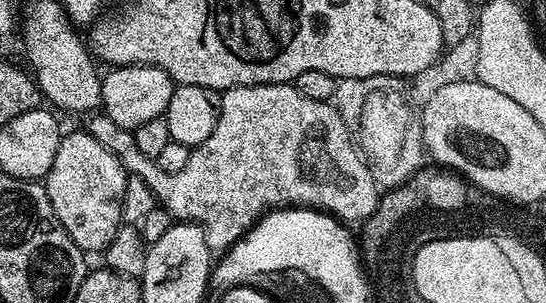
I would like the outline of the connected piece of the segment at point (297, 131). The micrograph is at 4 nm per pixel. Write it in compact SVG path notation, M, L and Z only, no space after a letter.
M289 82L233 86L225 91L220 104L220 120L216 120L212 136L191 149L188 164L184 164L182 171L171 174L160 172L153 158L144 156L144 152L136 148L134 131L120 128L112 116L98 112L87 117L85 122L88 133L120 160L127 175L140 176L140 180L152 188L157 205L164 207L171 219L196 222L201 226L206 243L214 252L229 250L263 216L283 208L309 208L325 212L346 224L361 224L378 206L380 188L372 180L372 172L358 153L344 120L338 115L337 106L308 100L308 96L300 96Z

